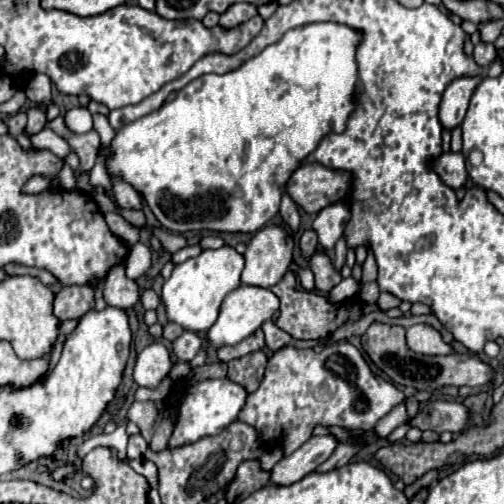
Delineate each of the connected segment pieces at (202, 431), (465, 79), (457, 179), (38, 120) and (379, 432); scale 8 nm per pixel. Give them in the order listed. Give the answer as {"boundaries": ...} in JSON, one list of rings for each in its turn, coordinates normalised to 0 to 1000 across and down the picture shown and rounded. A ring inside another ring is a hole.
{"boundaries":[[[[435,750],[435,754],[403,754],[387,758],[371,770],[371,782],[355,798],[355,829],[347,841],[347,857],[335,873],[339,889],[387,877],[403,865],[419,865],[438,857],[450,841],[470,833],[470,817],[486,802],[490,774],[474,766],[470,758],[458,758],[454,750]]],[[[915,151],[911,159],[899,159],[875,194],[871,206],[871,238],[883,254],[911,250],[919,242],[919,230],[927,222],[927,206],[935,198],[935,183],[942,183],[942,167],[950,167],[958,151]]],[[[879,302],[859,321],[855,333],[863,333],[863,345],[895,373],[911,373],[927,361],[927,337],[923,337],[923,313],[915,302]]],[[[65,206],[58,218],[54,218],[54,230],[58,230],[58,242],[54,242],[54,258],[58,262],[77,262],[85,250],[89,250],[89,218],[73,206]]],[[[804,794],[800,802],[788,802],[760,833],[752,833],[752,841],[744,841],[740,857],[748,869],[768,869],[788,845],[804,841],[808,829],[812,829],[812,821],[808,821],[808,794]]]]}

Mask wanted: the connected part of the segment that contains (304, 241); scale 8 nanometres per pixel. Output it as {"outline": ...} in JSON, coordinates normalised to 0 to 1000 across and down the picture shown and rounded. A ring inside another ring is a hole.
{"outline":[[[605,456],[597,476],[593,476],[593,488],[597,488],[605,508],[617,508],[625,500],[625,492],[629,492],[629,468],[625,468],[625,460],[621,456]]]}

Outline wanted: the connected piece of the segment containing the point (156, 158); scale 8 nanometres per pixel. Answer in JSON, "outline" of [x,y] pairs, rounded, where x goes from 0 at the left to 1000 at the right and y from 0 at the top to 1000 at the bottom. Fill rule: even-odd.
{"outline":[[[605,48],[593,56],[581,56],[569,63],[558,79],[546,87],[534,87],[514,107],[498,111],[470,135],[446,147],[411,147],[395,151],[395,159],[383,159],[367,175],[351,183],[351,190],[323,206],[304,226],[292,226],[240,258],[232,258],[220,290],[200,290],[200,302],[212,313],[212,341],[232,345],[248,353],[248,361],[264,365],[276,385],[292,397],[300,421],[319,440],[323,452],[339,460],[395,460],[395,456],[423,456],[423,460],[510,460],[522,452],[550,421],[558,405],[558,389],[569,373],[569,357],[577,353],[577,341],[597,329],[597,321],[633,290],[633,278],[649,270],[649,262],[681,262],[688,254],[688,230],[696,230],[696,183],[704,183],[704,167],[712,167],[712,139],[704,127],[704,87],[712,87],[712,63],[696,63],[696,56],[681,56],[681,48]]]}

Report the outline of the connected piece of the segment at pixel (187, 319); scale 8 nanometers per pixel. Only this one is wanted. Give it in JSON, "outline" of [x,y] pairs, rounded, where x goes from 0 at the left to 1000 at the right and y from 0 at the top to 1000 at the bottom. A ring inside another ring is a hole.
{"outline":[[[454,484],[431,496],[403,496],[395,508],[351,524],[339,552],[323,563],[323,603],[331,611],[331,627],[339,639],[363,647],[367,655],[407,659],[435,631],[435,611],[442,591],[474,571],[478,540],[482,540],[482,508]]]}

